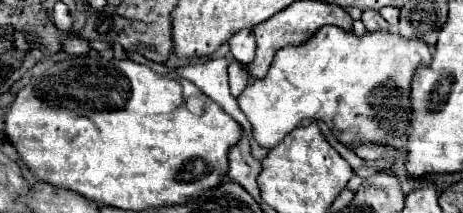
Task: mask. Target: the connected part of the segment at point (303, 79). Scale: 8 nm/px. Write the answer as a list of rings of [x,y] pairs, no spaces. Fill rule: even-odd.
[[[323,26],[311,40],[307,40],[307,44],[301,44],[301,46],[291,46],[291,48],[283,48],[275,54],[275,60],[271,64],[271,70],[269,74],[263,78],[263,80],[253,80],[253,84],[249,82],[247,88],[243,90],[243,94],[237,98],[239,102],[239,108],[245,112],[245,116],[249,118],[249,122],[253,124],[253,138],[257,140],[259,146],[265,146],[265,148],[273,148],[275,144],[279,144],[285,134],[289,134],[293,128],[297,128],[297,124],[301,120],[315,120],[315,122],[321,122],[331,130],[333,136],[339,136],[343,146],[351,148],[351,146],[359,146],[361,142],[391,142],[395,138],[405,138],[403,132],[403,126],[409,126],[409,84],[411,84],[411,76],[415,72],[415,68],[419,68],[421,64],[429,64],[431,62],[431,52],[427,48],[427,44],[423,40],[417,40],[417,38],[403,38],[401,34],[397,32],[365,32],[363,36],[355,36],[353,32],[345,32],[343,28],[337,28],[337,26]]]

